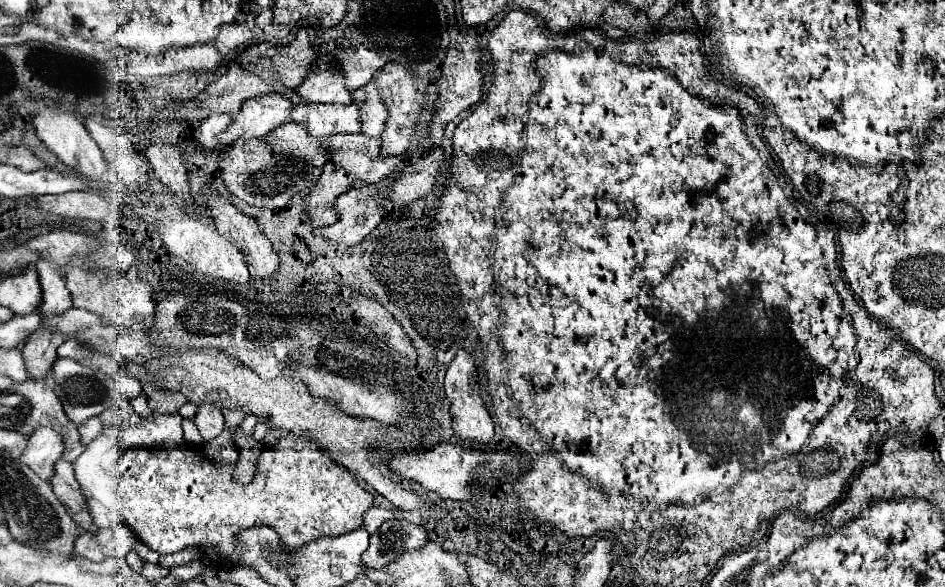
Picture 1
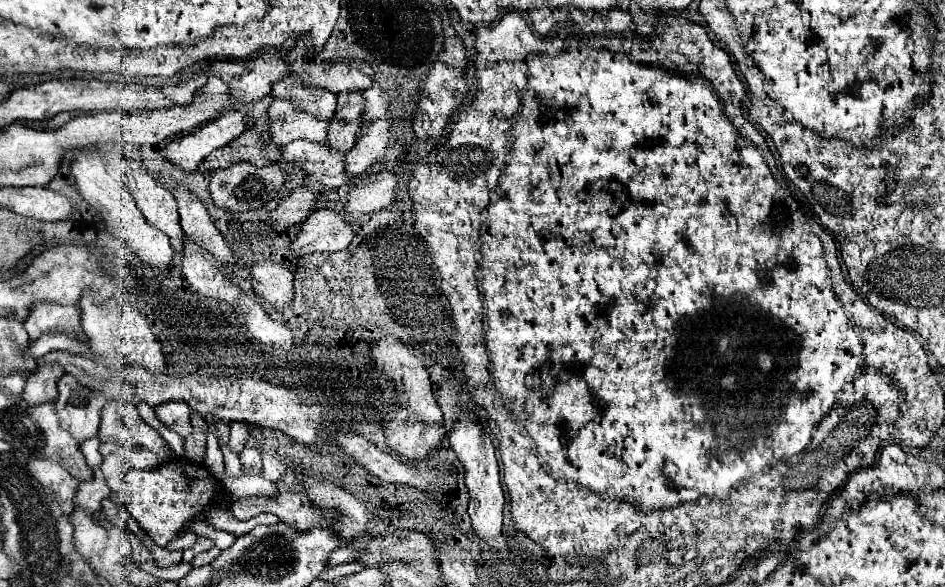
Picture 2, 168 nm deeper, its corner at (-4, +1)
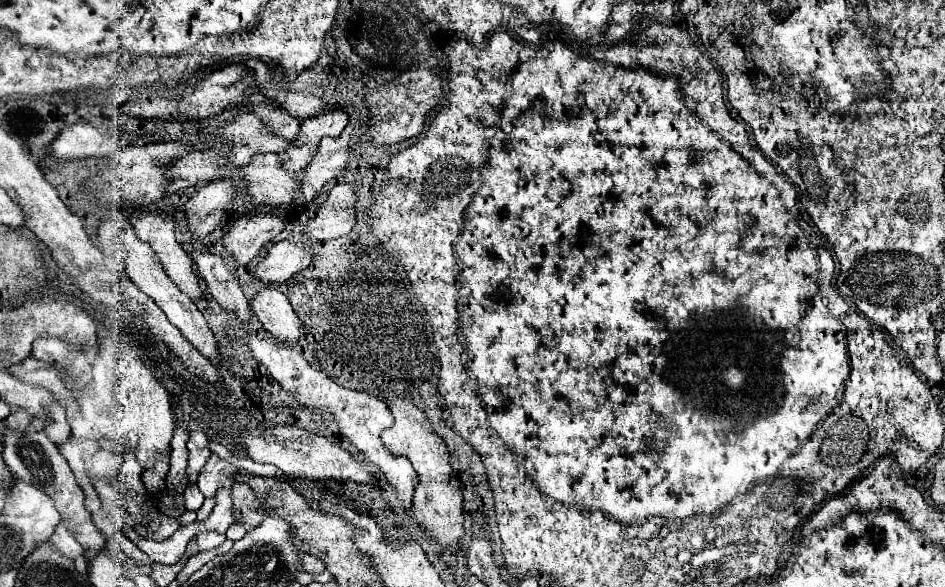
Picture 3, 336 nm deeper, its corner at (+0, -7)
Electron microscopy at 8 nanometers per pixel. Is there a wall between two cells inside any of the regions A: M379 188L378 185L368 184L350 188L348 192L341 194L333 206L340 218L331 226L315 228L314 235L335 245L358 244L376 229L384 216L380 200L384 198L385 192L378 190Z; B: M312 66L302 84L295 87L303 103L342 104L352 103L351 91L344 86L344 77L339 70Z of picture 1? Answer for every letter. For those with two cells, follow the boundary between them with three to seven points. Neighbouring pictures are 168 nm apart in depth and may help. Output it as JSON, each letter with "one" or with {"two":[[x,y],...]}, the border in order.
{"A":"one","B":"one"}

